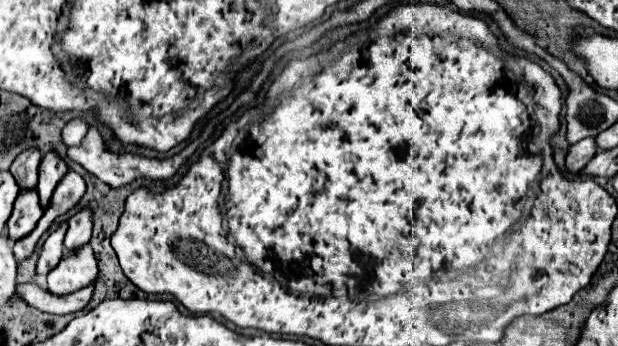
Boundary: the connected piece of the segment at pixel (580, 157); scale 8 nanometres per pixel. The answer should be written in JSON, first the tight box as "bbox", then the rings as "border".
{"bbox":[566,138,598,172],"border":[[[584,138],[578,144],[570,146],[570,152],[566,156],[568,170],[570,172],[582,170],[588,164],[588,160],[592,160],[596,156],[596,152],[598,152],[598,146],[596,146],[596,140],[594,138]]]}

